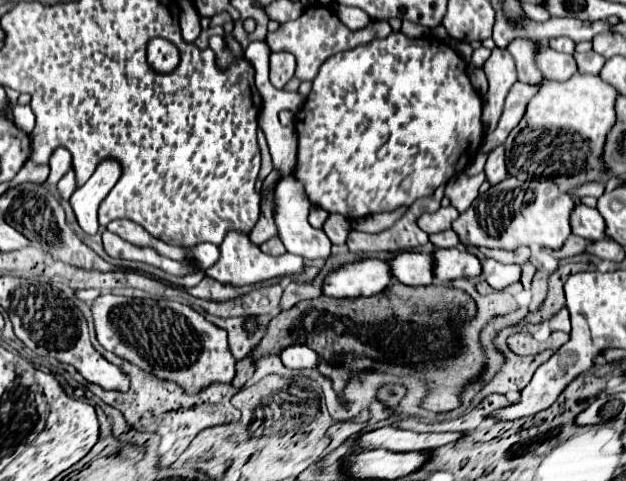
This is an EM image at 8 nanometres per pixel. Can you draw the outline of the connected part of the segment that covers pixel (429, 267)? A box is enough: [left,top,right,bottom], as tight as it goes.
[391,251,433,285]

